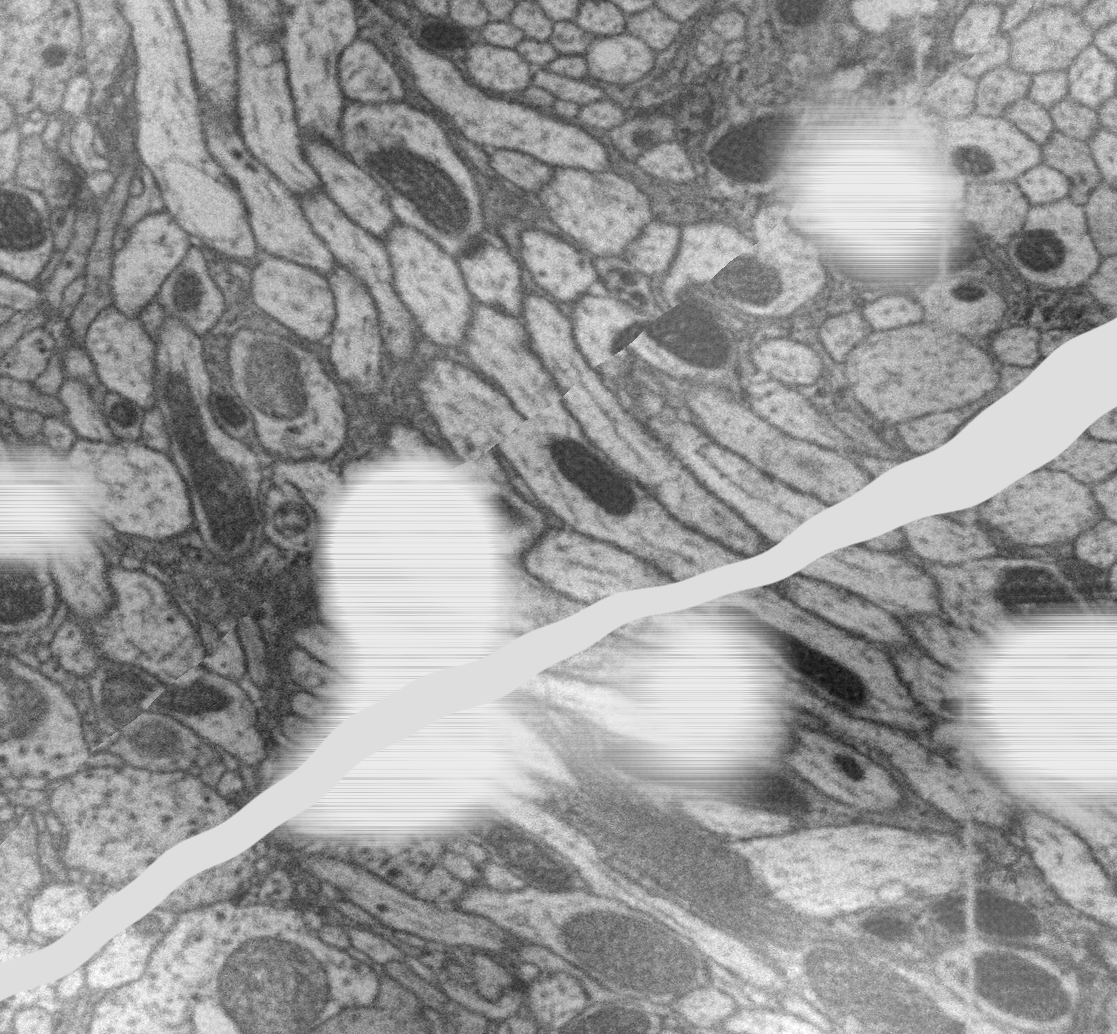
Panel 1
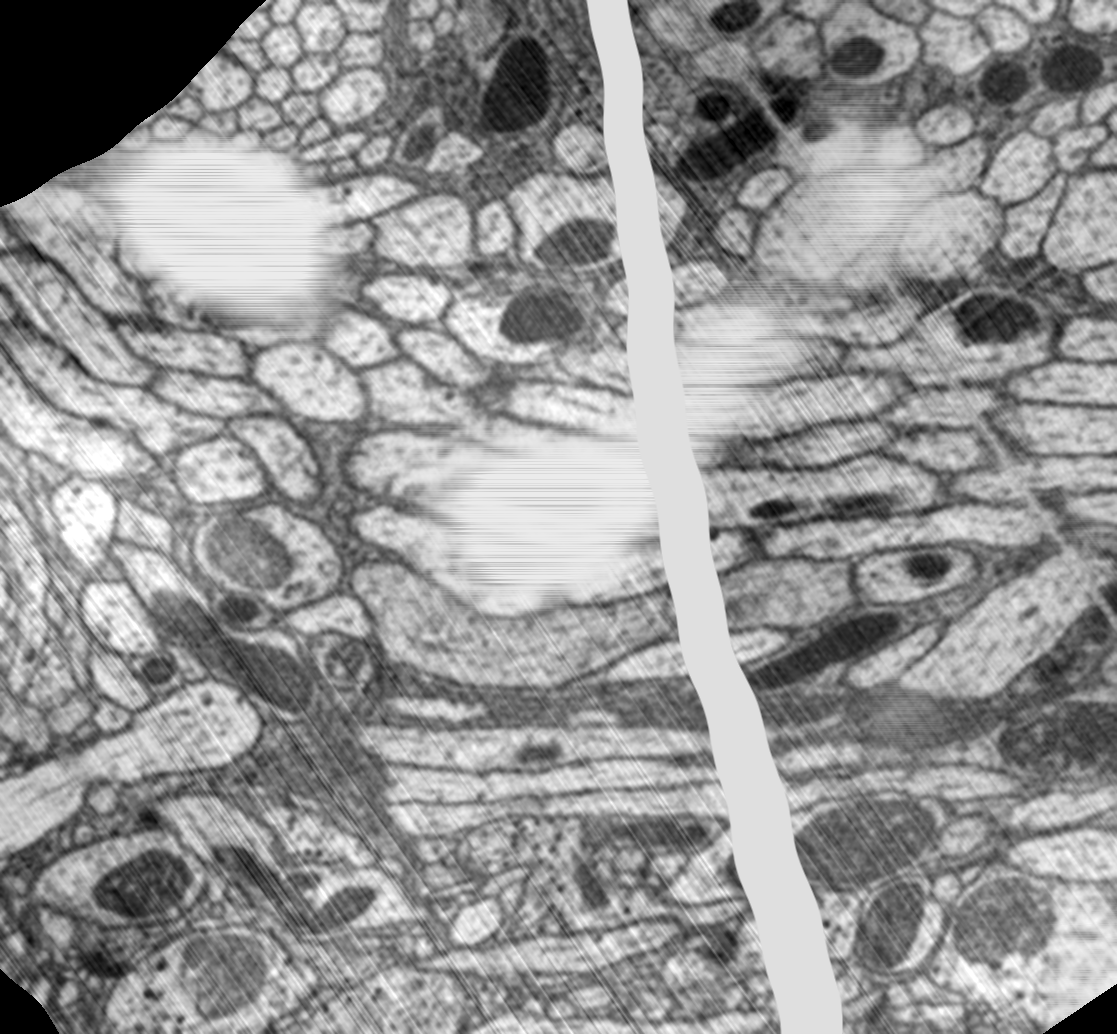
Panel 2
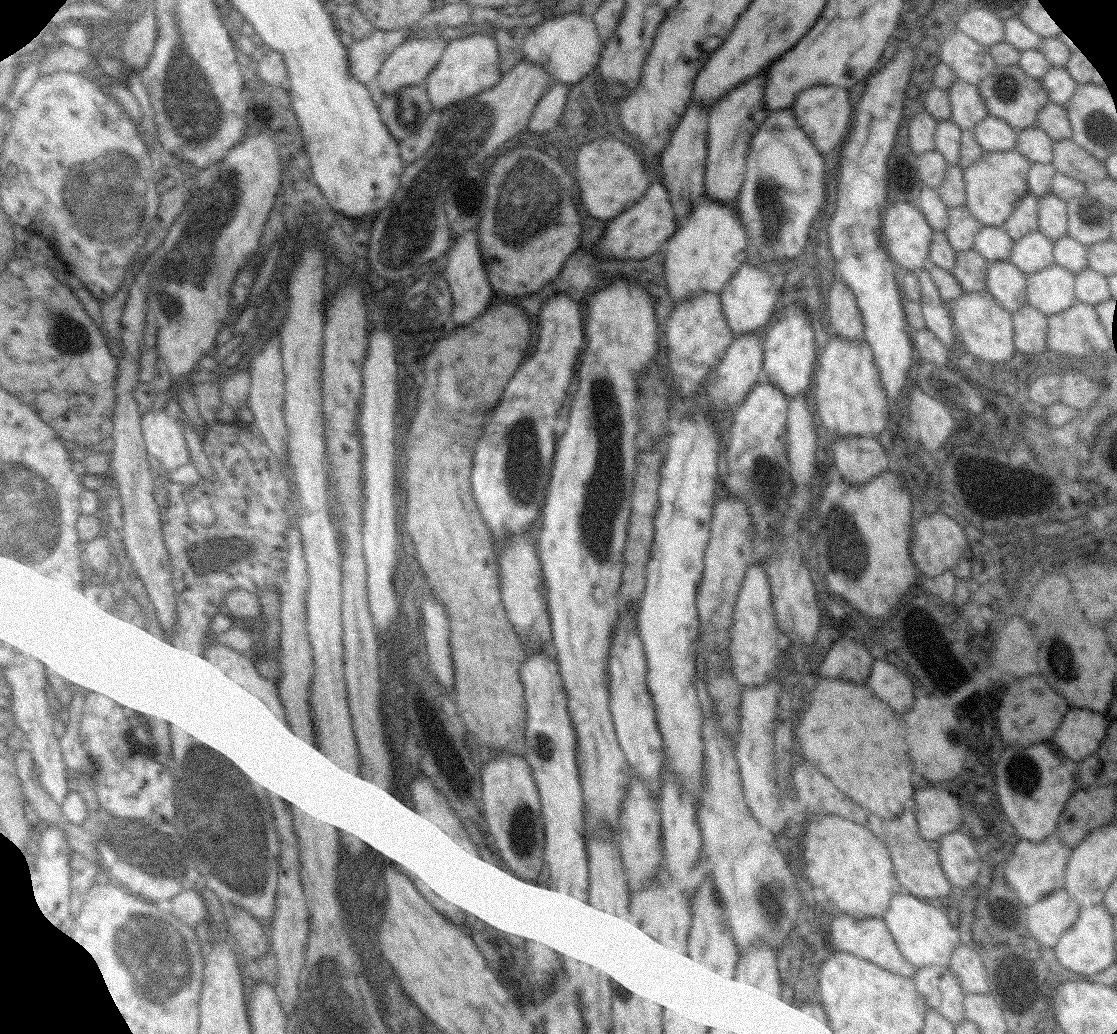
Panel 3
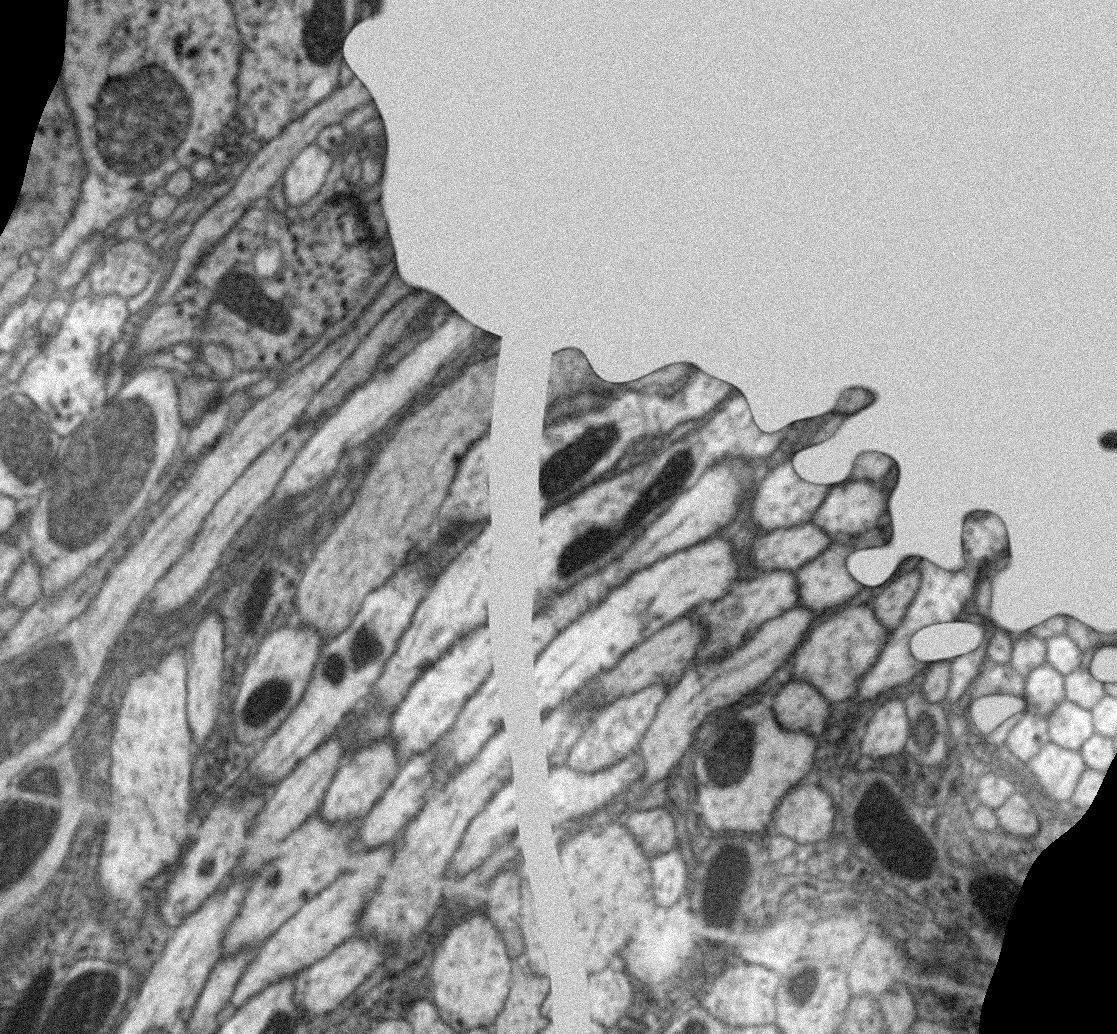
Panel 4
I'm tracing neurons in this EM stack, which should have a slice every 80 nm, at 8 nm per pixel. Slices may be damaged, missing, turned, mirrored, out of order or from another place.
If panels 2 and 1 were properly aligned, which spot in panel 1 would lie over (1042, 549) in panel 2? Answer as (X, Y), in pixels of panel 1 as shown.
(948, 816)

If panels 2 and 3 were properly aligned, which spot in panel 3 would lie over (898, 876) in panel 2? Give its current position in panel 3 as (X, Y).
(192, 855)

